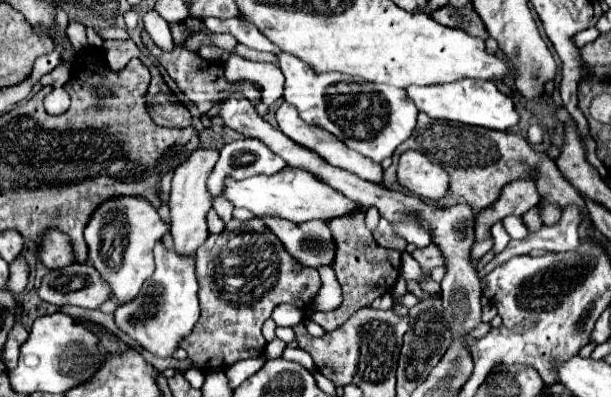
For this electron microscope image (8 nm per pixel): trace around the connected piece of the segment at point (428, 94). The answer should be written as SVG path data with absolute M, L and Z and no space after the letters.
M460 80L456 84L442 84L442 86L410 86L406 92L414 100L418 110L434 120L454 120L460 124L494 128L494 130L510 130L520 122L514 100L502 94L494 82Z

